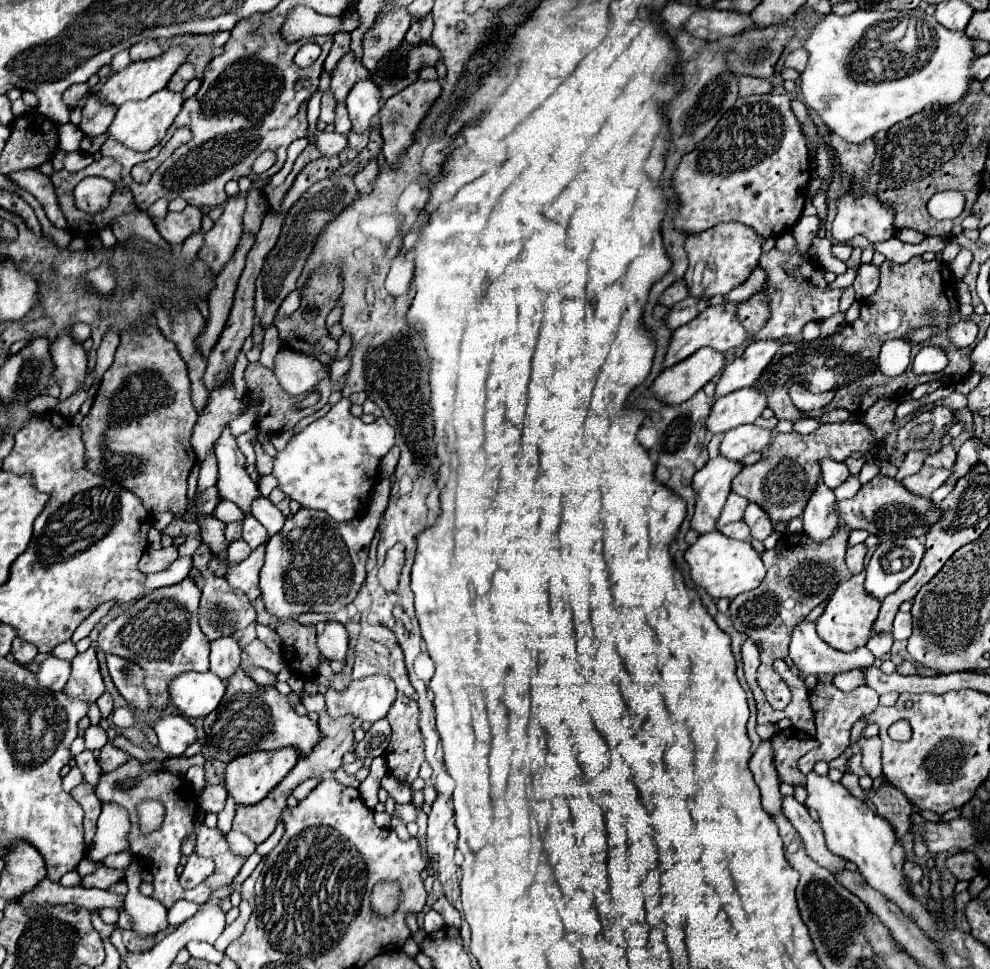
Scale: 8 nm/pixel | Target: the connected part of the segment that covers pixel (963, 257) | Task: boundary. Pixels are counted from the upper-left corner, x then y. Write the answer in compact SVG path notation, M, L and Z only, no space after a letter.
M962 248L962 250L958 252L958 256L954 258L954 262L950 264L950 270L954 272L954 276L962 278L962 276L968 272L970 262L972 262L972 254L970 254L970 250L968 250L968 248Z

